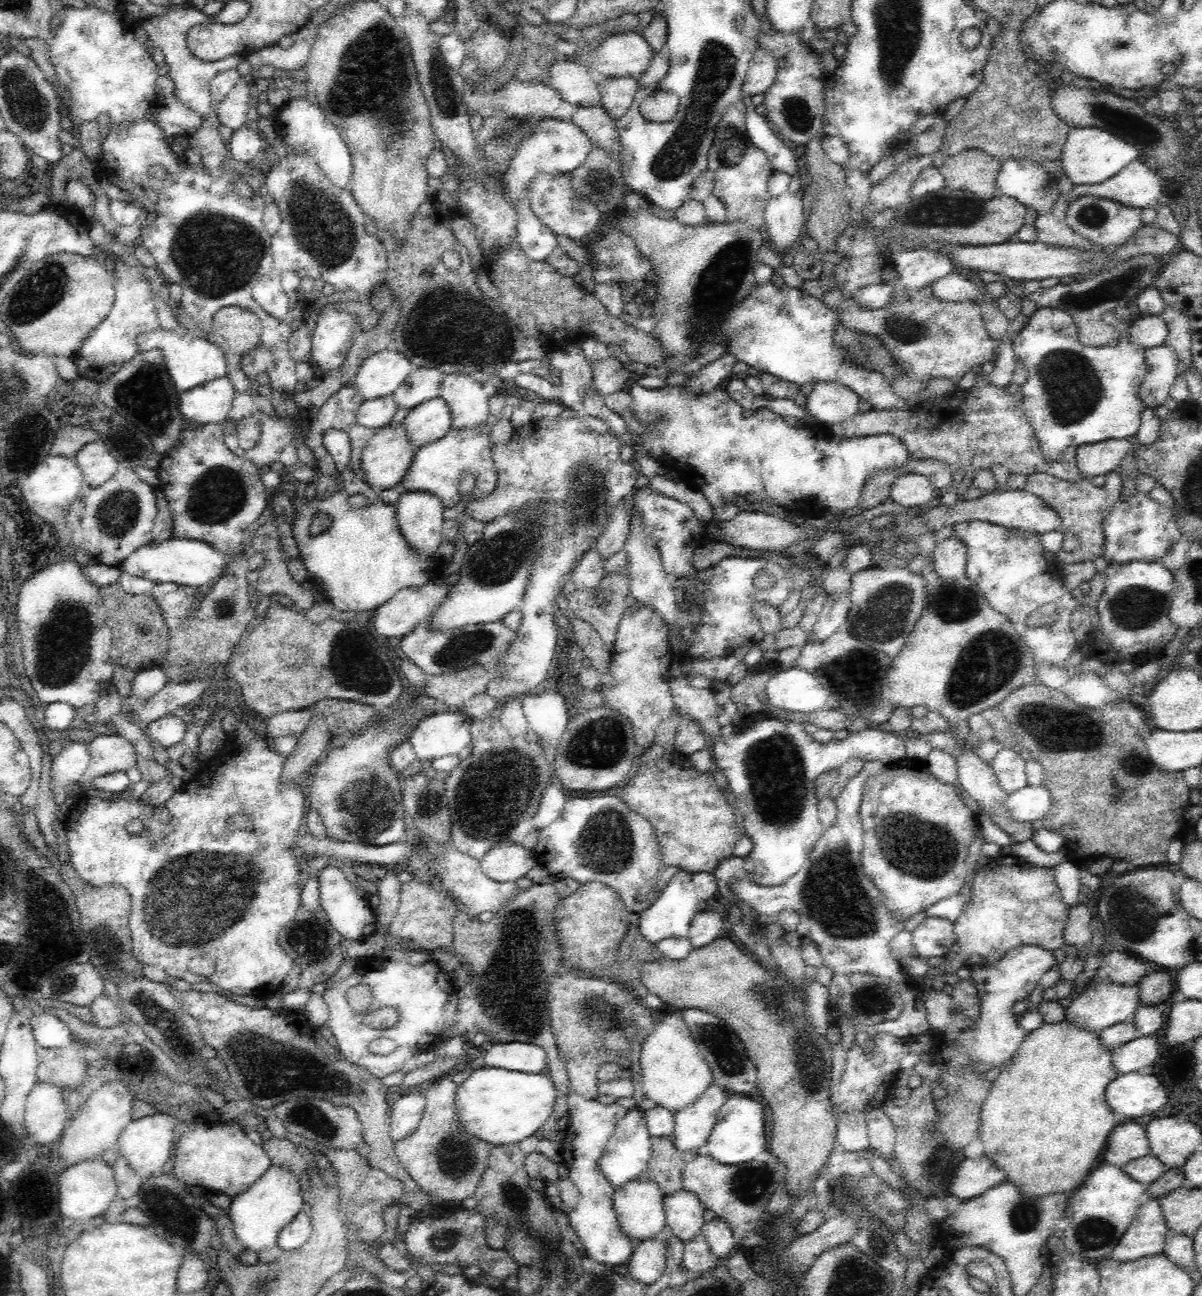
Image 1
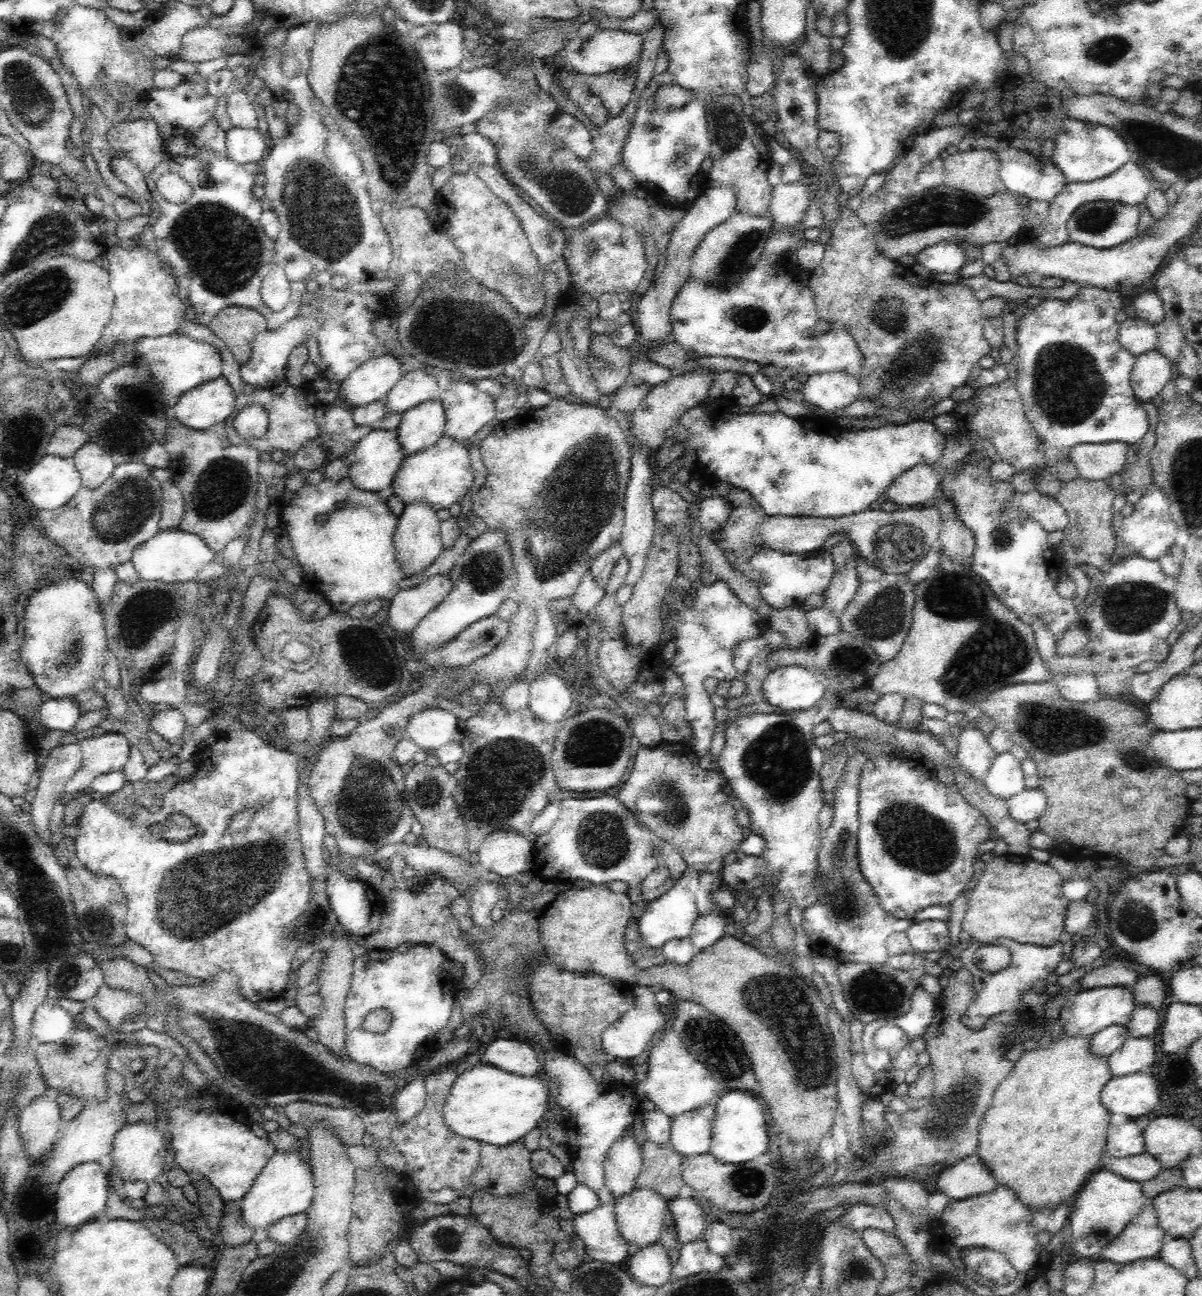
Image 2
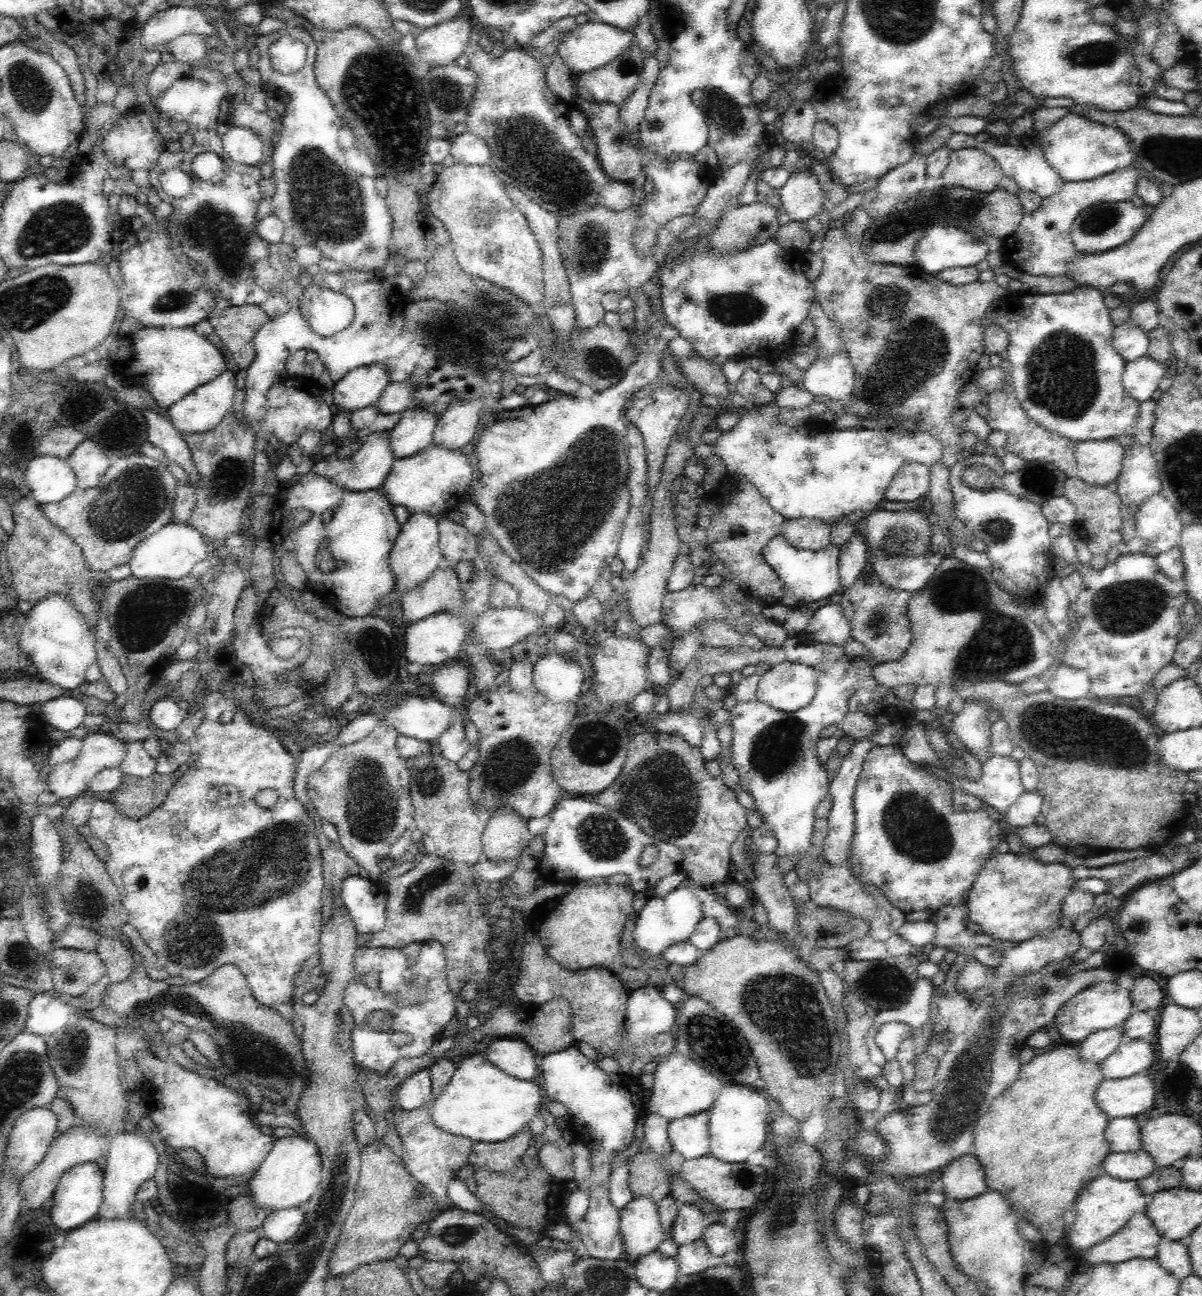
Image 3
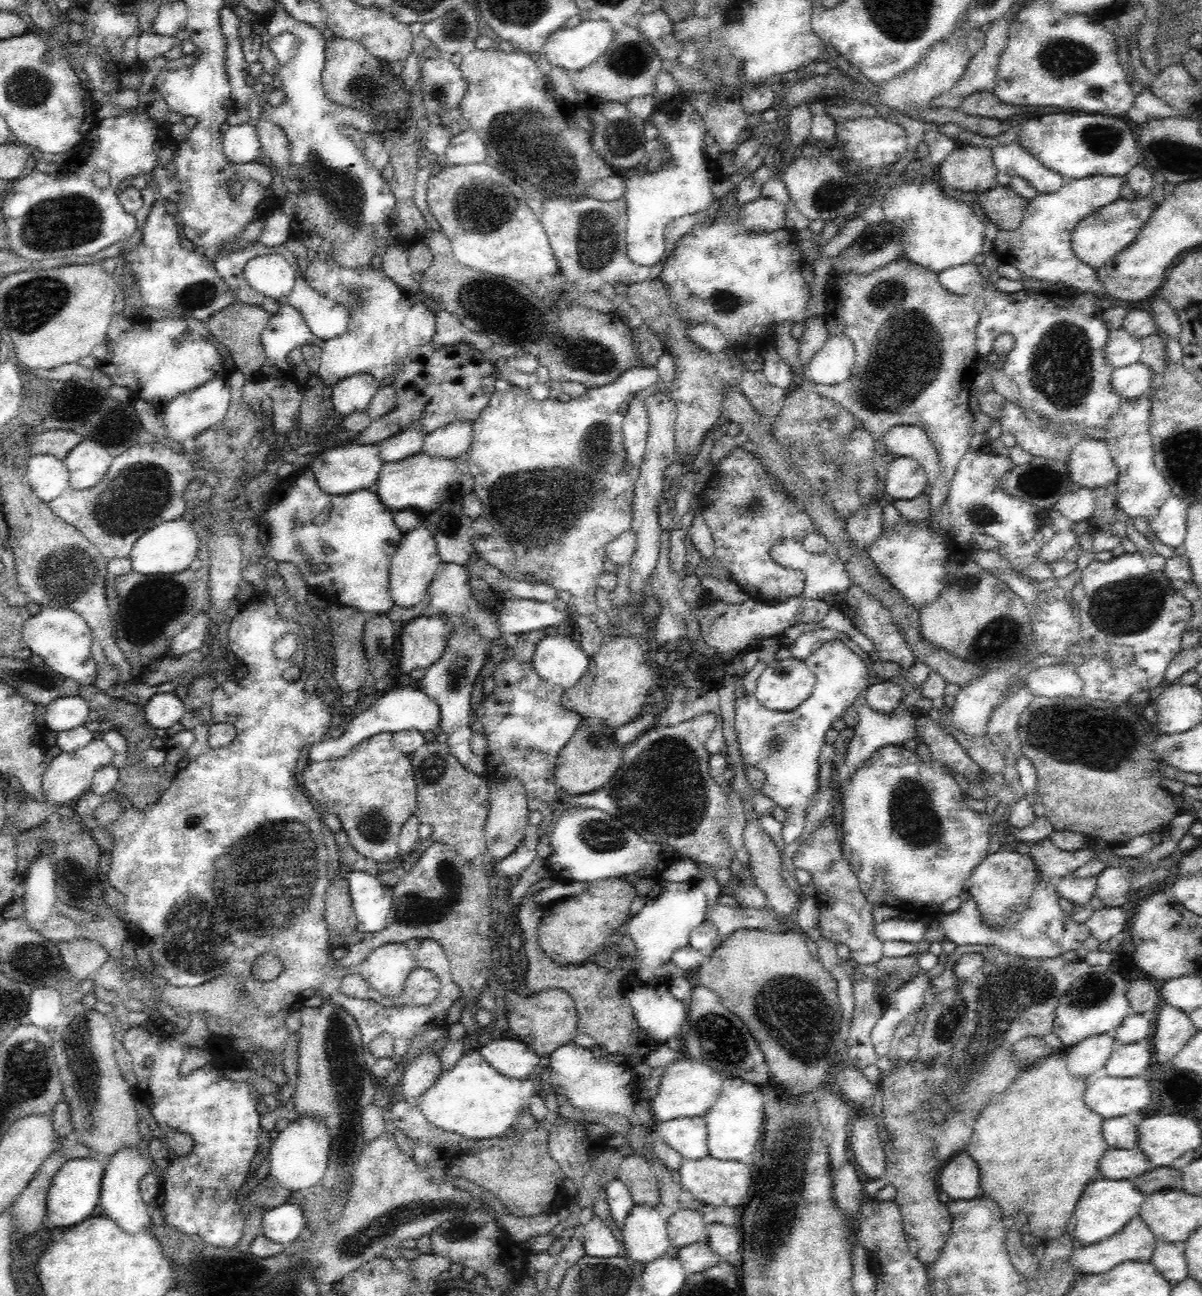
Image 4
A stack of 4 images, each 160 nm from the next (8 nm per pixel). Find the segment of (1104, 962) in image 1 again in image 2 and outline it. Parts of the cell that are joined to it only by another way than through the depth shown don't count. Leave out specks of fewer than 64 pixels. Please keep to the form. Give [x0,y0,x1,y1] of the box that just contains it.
[1075,962,1138,990]

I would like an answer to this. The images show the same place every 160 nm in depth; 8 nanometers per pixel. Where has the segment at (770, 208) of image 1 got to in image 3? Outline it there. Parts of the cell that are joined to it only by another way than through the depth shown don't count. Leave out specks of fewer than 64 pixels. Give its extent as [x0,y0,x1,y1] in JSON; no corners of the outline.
[777,170,830,223]

